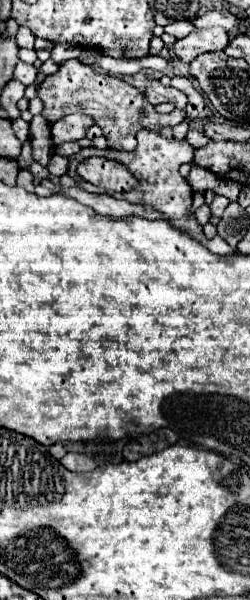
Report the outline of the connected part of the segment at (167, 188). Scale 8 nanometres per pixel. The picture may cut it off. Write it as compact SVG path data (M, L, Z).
M141 130L139 136L137 136L137 148L133 152L119 152L119 150L111 150L111 148L105 148L105 150L95 150L95 148L81 148L77 154L69 156L69 167L67 174L87 192L101 192L97 186L85 182L79 178L79 174L76 172L77 164L79 160L83 160L85 156L103 156L103 158L113 158L113 160L119 160L123 162L129 172L135 174L135 178L139 180L139 188L133 190L131 194L125 194L125 200L133 202L133 204L145 204L145 206L151 206L155 210L159 210L167 220L171 220L171 224L175 228L179 228L181 232L187 232L191 238L195 238L197 242L201 242L205 248L209 248L213 254L233 254L231 246L221 238L221 236L215 236L215 238L207 238L201 230L201 224L195 220L195 216L191 214L191 200L193 200L193 190L189 186L189 182L179 174L179 166L185 164L185 162L191 162L193 160L193 152L195 148L187 142L187 140L165 140L163 136L159 136L159 132L151 132L151 130Z

